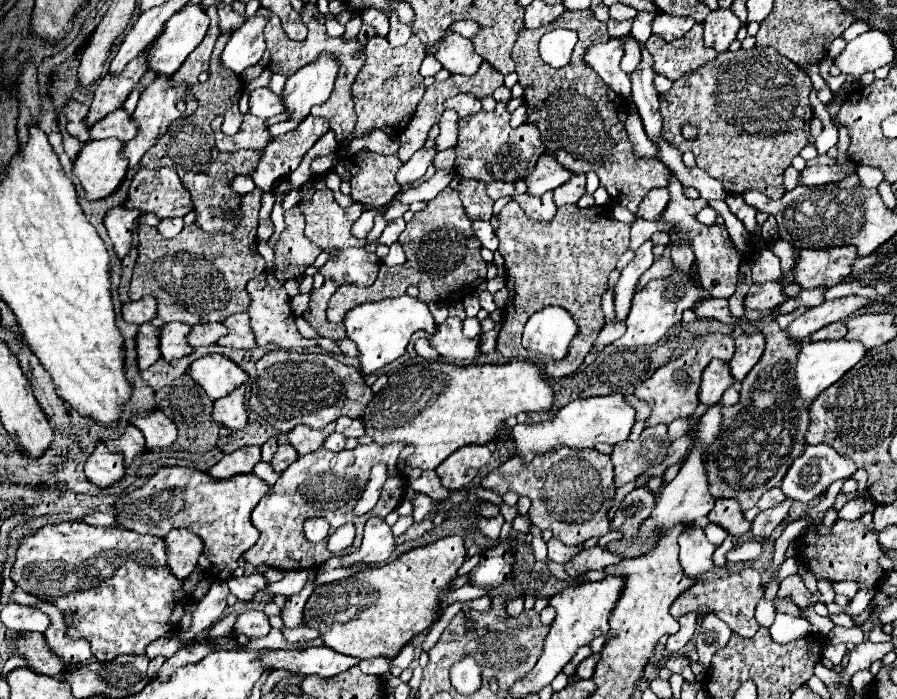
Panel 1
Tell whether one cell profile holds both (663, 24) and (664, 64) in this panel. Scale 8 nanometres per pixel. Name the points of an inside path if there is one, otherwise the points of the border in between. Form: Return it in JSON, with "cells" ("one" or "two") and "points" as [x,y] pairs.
{"cells":"two","points":[[653,34],[661,37],[664,41],[672,42],[686,35],[695,24]]}

